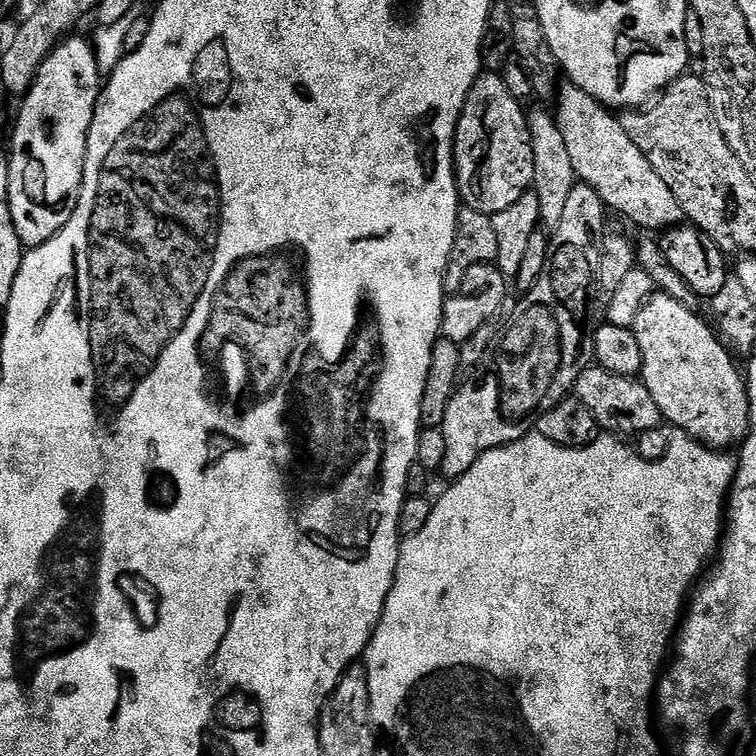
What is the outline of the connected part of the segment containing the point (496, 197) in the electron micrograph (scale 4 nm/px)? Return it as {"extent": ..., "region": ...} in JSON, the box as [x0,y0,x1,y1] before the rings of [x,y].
{"extent":[452,71,534,217],"region":[[[481,71],[474,82],[456,127],[452,162],[463,207],[490,217],[506,210],[506,206],[514,206],[533,187],[534,153],[526,112],[521,101],[506,90],[501,73]]]}

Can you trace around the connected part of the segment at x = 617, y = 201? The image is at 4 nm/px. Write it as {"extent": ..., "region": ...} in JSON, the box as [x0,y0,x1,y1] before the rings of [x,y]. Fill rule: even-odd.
{"extent":[554,82,685,230],"region":[[[571,82],[559,87],[555,104],[554,117],[574,170],[583,183],[589,184],[603,198],[605,205],[624,208],[628,203],[637,204],[640,212],[634,213],[632,220],[640,228],[664,230],[677,227],[678,222],[685,219],[674,194],[665,191],[657,198],[656,204],[651,200],[652,188],[663,189],[664,183],[654,171],[654,166],[647,161],[646,154],[642,154],[642,150],[638,150],[638,146],[631,141],[630,134],[622,130],[619,117]]]}

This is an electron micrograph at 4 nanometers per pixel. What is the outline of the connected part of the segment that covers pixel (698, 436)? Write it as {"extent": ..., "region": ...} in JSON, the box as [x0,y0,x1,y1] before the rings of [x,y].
{"extent":[634,294,750,450],"region":[[[663,294],[653,295],[652,298],[649,304],[638,308],[634,331],[638,346],[642,346],[642,370],[639,379],[644,381],[646,390],[650,390],[654,402],[658,402],[661,417],[667,423],[669,420],[674,426],[673,429],[693,436],[695,440],[707,444],[713,450],[732,450],[732,447],[735,449],[743,445],[750,426],[748,386],[741,369],[740,372],[736,369],[731,354],[727,352],[729,349],[710,327],[709,321],[695,316],[697,313],[693,309]]]}

